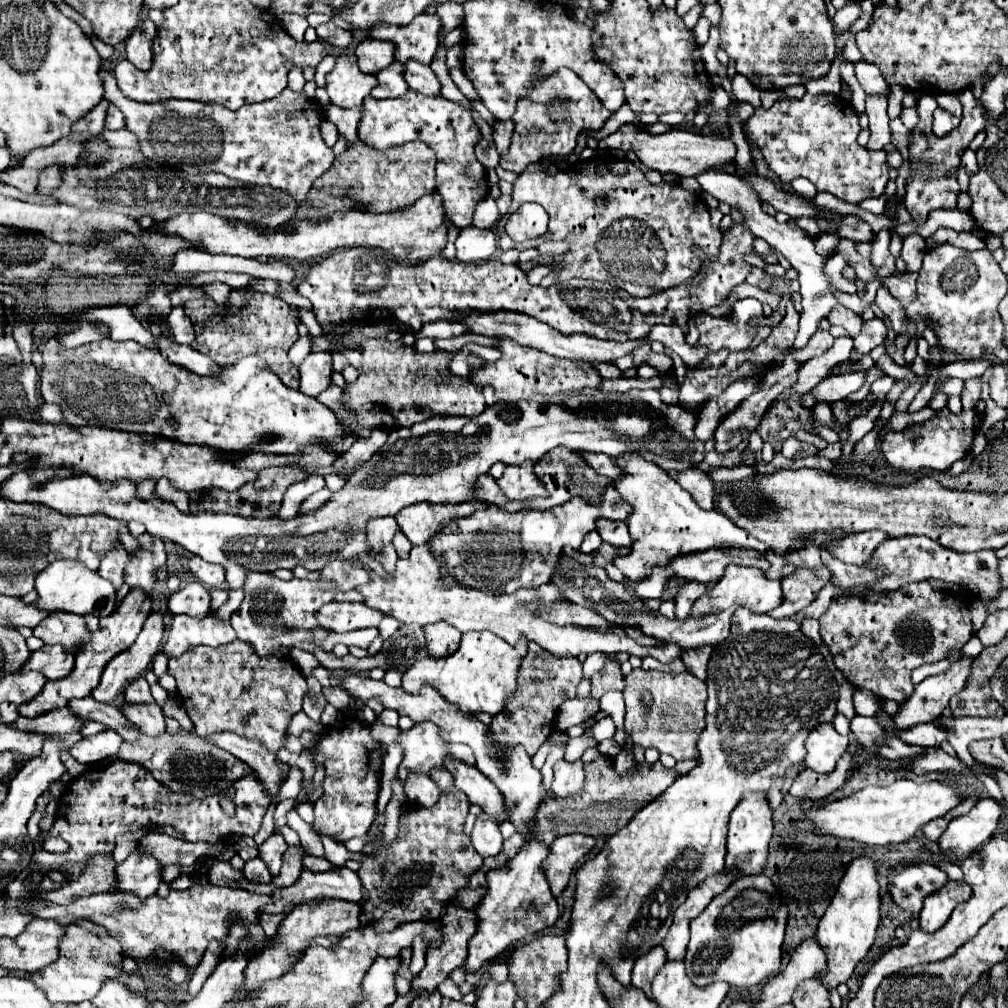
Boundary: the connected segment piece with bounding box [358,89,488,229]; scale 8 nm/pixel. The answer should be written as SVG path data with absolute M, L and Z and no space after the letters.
M408 91L402 99L364 99L364 117L358 125L358 137L372 149L384 151L408 141L424 141L436 153L436 191L442 195L442 205L452 225L464 229L472 223L474 207L488 195L486 169L474 155L480 139L480 129L472 115L460 105L444 97L426 97L418 91Z

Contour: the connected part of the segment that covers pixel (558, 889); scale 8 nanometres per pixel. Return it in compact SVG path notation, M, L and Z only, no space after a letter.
M564 835L550 845L550 853L544 859L544 877L548 879L554 897L558 897L566 889L578 865L578 859L584 857L592 847L594 837L586 835Z

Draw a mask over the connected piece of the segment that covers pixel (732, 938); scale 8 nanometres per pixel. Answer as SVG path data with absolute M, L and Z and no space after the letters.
M766 875L736 879L728 891L716 895L690 923L692 937L684 963L694 985L702 987L712 981L726 981L732 987L748 989L778 975L788 903L786 899L770 897L768 889L772 889L772 881Z

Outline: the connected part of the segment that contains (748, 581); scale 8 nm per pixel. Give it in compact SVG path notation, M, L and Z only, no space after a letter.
M728 565L724 577L716 583L714 589L708 589L708 595L700 597L694 607L692 613L694 617L702 617L706 615L710 609L718 609L724 611L732 605L742 605L754 613L768 613L772 609L776 609L782 603L782 587L780 581L776 579L768 579L764 575L764 571L756 569L756 567L738 567L738 565Z

